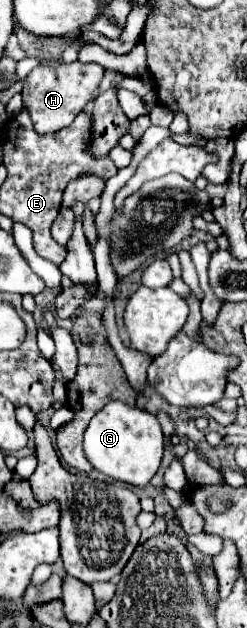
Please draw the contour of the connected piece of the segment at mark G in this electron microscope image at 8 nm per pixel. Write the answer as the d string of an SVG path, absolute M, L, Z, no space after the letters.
M111 401L91 419L85 431L83 449L87 461L103 475L135 487L145 487L161 465L163 431L155 415L139 407L127 407L125 403Z

